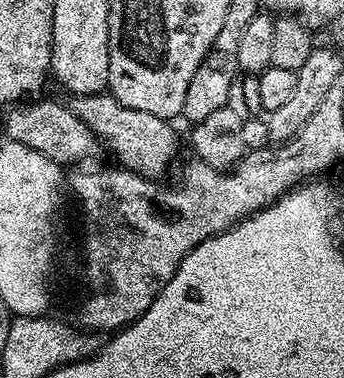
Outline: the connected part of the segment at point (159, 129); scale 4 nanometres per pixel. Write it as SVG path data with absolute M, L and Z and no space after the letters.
M107 91L85 97L76 95L71 99L73 101L70 101L70 107L74 115L82 119L82 123L86 123L90 131L94 131L97 139L108 144L109 151L120 160L117 162L123 168L153 179L165 176L164 169L171 167L172 160L180 149L180 141L172 130L171 120L150 115L146 111L134 111L118 103L118 99Z

